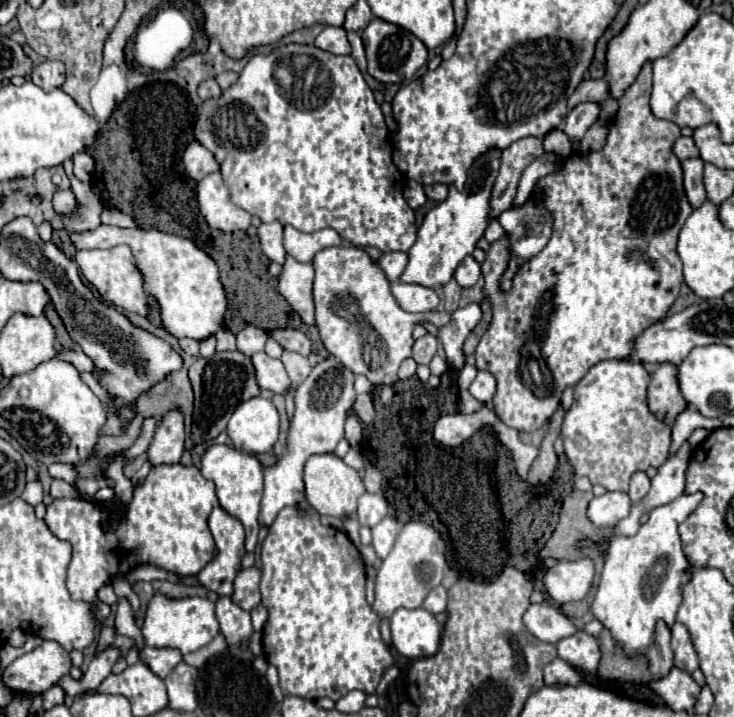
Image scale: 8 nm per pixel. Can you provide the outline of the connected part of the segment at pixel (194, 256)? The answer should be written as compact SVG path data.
M100 225L86 233L72 233L70 239L76 249L110 249L116 245L128 245L144 277L144 291L156 299L162 325L170 335L202 341L222 327L228 301L220 283L218 267L212 257L206 251L200 251L190 239L180 239L178 235L168 235L164 231L144 231L140 227L122 229L112 225Z

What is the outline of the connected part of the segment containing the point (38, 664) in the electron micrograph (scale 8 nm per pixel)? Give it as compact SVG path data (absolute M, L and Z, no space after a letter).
M42 641L42 645L38 645L34 651L24 653L22 657L18 657L12 665L6 667L2 679L6 681L6 685L10 685L14 691L18 693L44 693L48 691L62 675L66 675L70 671L72 663L70 663L70 655L68 651L64 651L56 641Z

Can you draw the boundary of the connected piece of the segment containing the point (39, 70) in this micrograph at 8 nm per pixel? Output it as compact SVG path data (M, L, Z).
M44 61L38 67L34 67L34 71L32 71L32 83L42 87L44 91L62 87L64 79L66 79L64 63L60 63L60 61Z

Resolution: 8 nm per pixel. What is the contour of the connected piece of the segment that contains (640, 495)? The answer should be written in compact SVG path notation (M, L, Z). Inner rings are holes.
M636 471L630 479L630 489L628 489L628 495L632 501L640 501L646 497L646 493L650 491L650 479L644 471Z

